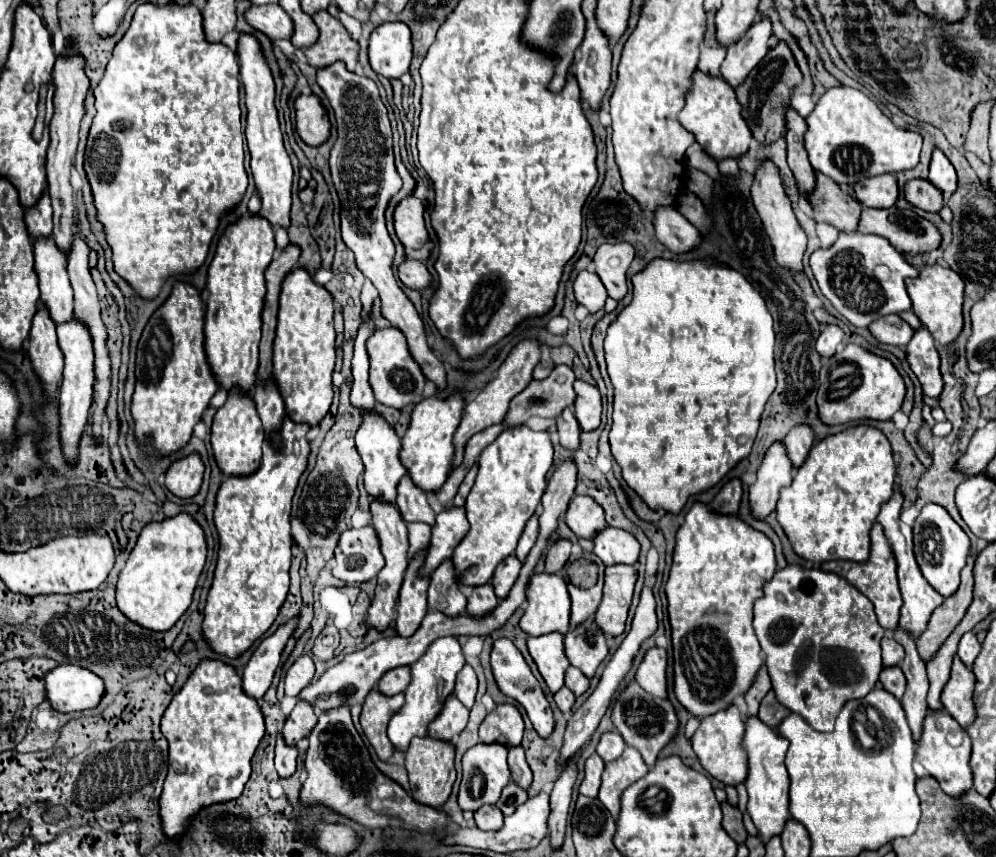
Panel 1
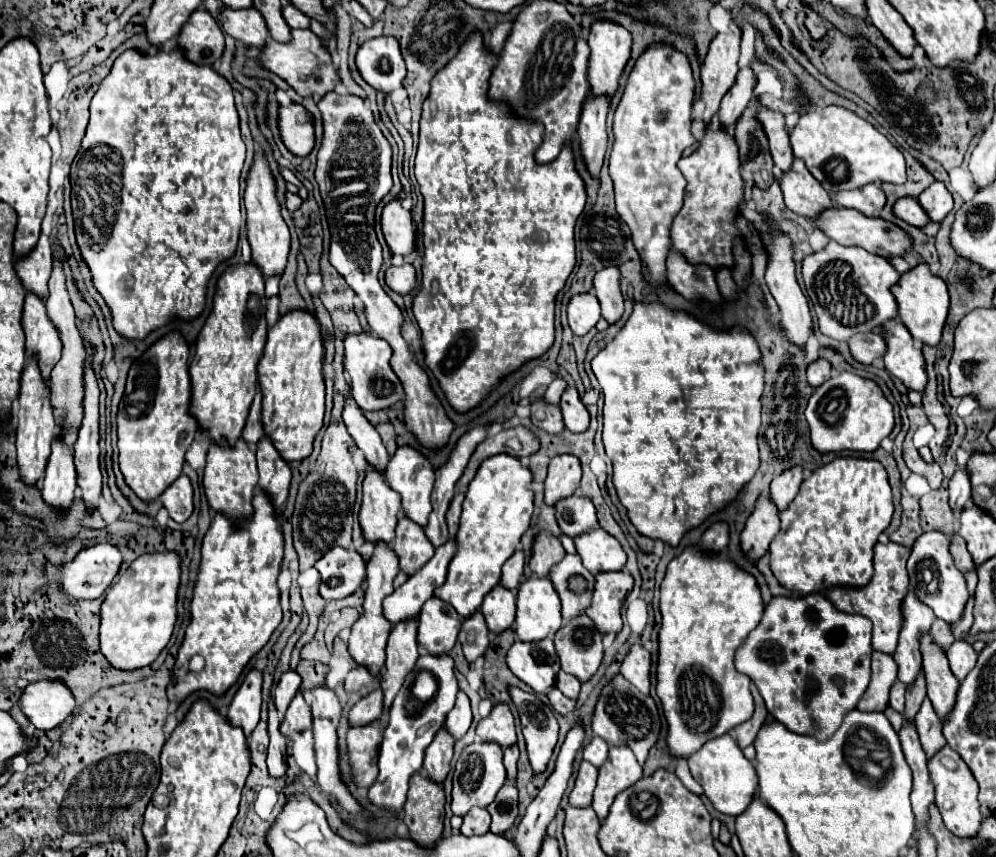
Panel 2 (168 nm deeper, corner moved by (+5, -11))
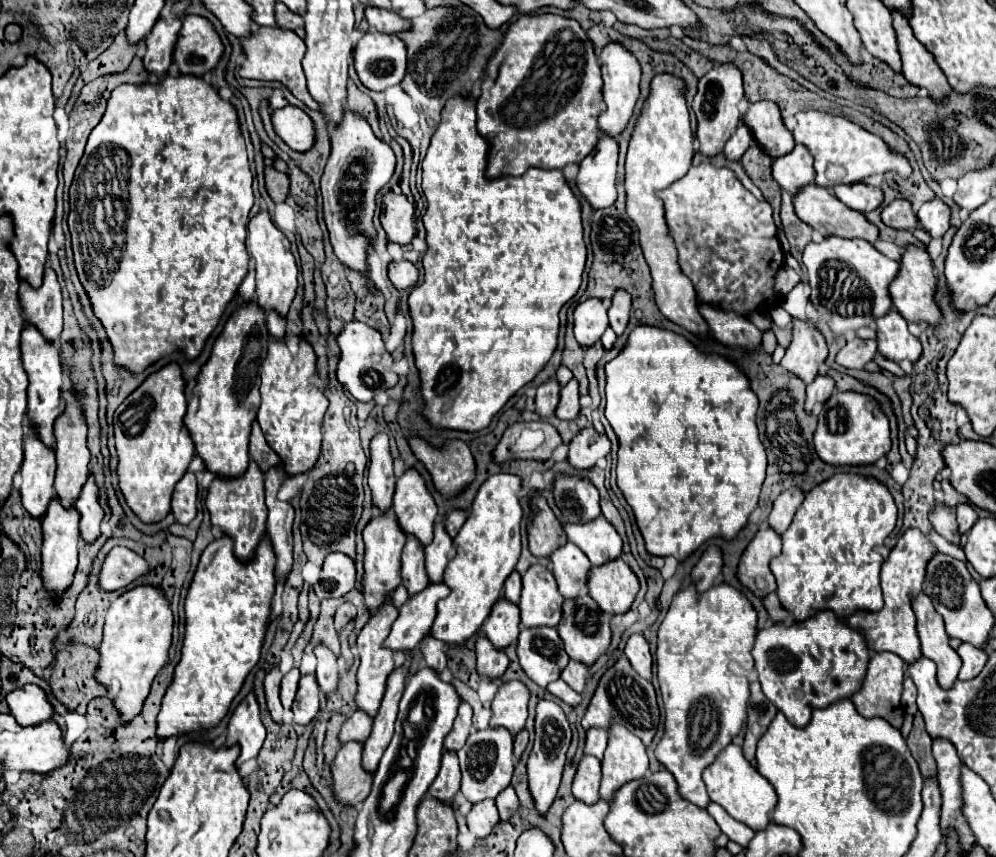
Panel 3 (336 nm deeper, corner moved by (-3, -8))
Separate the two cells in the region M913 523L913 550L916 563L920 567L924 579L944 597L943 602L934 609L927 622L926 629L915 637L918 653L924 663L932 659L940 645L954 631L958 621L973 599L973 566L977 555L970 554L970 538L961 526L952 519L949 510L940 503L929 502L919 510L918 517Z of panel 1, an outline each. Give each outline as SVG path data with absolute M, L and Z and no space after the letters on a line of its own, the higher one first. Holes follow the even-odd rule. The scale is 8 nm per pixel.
M929 502L919 510L918 517L913 523L913 550L916 563L920 567L924 579L932 584L933 588L948 598L956 593L961 584L961 572L967 564L970 555L970 538L961 526L952 519L949 510L940 503Z
M969 555L966 566L961 572L961 584L957 592L945 598L934 609L927 622L926 629L915 637L918 653L923 657L924 663L932 659L940 645L954 631L958 621L964 617L964 613L973 599L973 566L977 555Z

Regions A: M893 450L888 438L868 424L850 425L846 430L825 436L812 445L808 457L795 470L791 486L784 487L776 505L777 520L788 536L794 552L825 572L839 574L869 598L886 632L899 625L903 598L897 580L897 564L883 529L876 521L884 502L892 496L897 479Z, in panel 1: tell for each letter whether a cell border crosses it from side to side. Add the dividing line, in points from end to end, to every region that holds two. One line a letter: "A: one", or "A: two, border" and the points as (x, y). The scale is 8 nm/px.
A: two, border (875, 520), (869, 532), (869, 552), (865, 560), (830, 559), (822, 561), (818, 566)

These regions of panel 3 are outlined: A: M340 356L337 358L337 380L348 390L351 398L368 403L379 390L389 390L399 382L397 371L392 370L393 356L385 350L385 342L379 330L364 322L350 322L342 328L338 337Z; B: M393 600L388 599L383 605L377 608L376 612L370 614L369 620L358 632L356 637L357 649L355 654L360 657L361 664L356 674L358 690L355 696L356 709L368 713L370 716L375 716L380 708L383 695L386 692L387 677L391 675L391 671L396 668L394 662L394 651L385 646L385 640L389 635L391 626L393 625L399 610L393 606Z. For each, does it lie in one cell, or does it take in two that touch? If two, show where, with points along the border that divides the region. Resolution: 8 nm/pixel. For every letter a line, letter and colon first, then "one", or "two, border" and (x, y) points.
A: one
B: one

